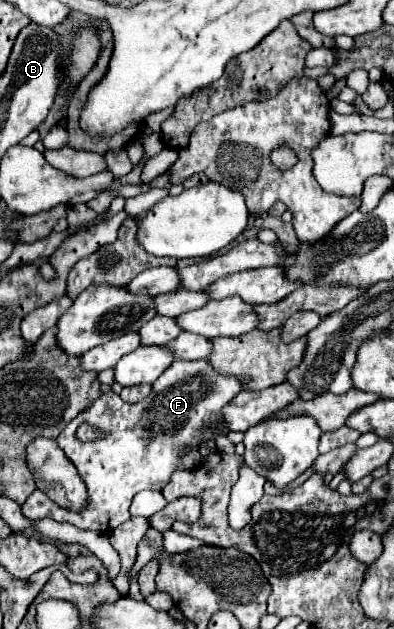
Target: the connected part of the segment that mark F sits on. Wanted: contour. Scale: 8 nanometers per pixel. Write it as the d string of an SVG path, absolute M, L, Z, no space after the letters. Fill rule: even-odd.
M173 361L153 383L151 395L135 405L125 403L115 393L103 393L57 437L59 447L65 451L65 455L71 455L73 465L87 485L87 507L81 511L59 507L37 489L23 503L23 515L29 521L49 517L53 521L71 523L83 531L97 531L101 535L115 531L121 523L131 519L131 499L139 491L161 491L167 485L173 471L181 467L181 457L189 451L189 445L199 445L217 435L213 433L217 427L223 427L221 435L229 433L227 423L223 423L221 409L241 389L241 379L215 373L207 361ZM83 421L103 429L107 433L105 441L81 443L75 437L75 431Z

